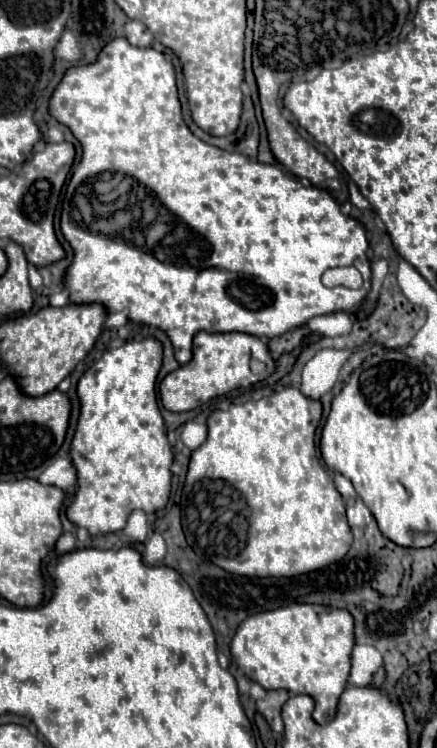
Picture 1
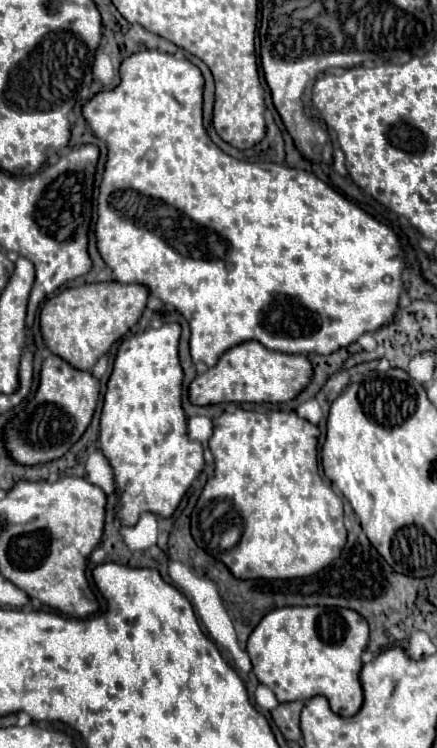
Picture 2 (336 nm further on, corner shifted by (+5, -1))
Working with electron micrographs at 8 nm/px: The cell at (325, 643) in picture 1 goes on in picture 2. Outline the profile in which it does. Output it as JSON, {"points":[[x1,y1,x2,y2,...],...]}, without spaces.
{"points":[[287,606,287,608,277,608,277,610,271,610,261,622,259,626,251,632,249,636,249,642,247,642,247,652,251,656,251,662,253,662,253,672,255,676,259,678,261,684,269,686,277,700,279,702,293,702,293,700,309,700,313,696,325,696,331,704,331,710,339,716,355,716,361,706,363,706,363,688,361,688,361,682,359,682,359,672,361,672,361,654,363,650,367,648,367,642,369,642,369,626,367,626,367,620,357,614,355,610,349,610,349,608,321,608,321,606]]}

